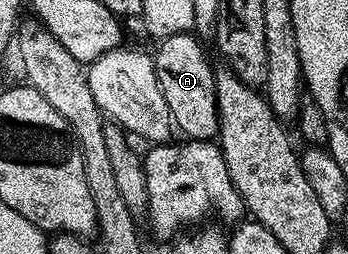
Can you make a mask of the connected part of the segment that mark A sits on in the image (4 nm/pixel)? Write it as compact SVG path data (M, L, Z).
M192 32L171 33L168 37L160 38L157 53L152 54L155 75L159 79L159 87L163 91L163 99L167 99L169 115L178 130L185 132L184 136L190 141L213 141L218 136L215 69L209 66L205 58L205 49L200 45Z

